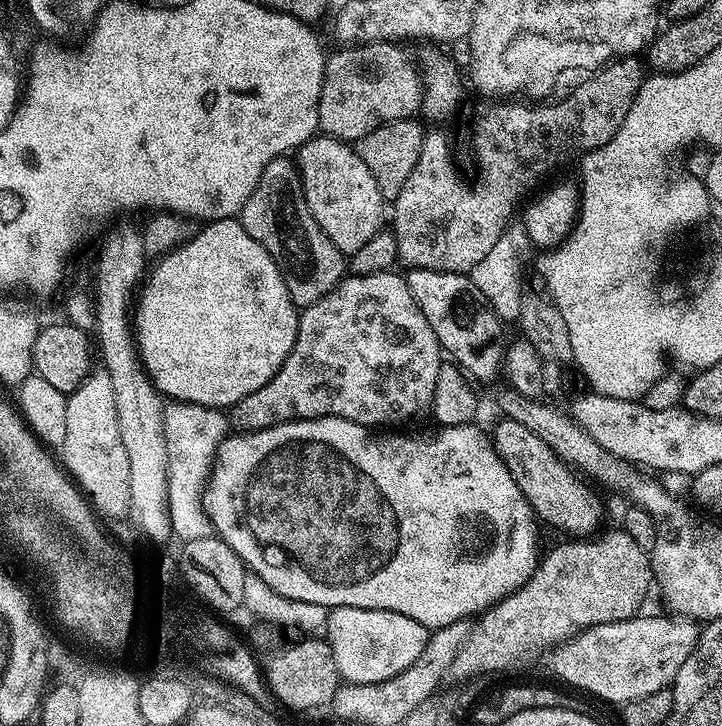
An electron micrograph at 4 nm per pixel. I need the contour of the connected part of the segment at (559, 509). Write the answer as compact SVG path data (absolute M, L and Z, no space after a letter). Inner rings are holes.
M501 419L496 432L491 433L496 452L504 460L518 488L522 490L532 511L541 521L544 520L552 528L557 528L568 538L588 538L597 531L596 527L604 520L604 504L587 479L581 478L569 465L565 464L538 434L526 430L522 422Z

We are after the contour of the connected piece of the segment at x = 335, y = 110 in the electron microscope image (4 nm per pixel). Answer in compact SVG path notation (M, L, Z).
M396 42L378 44L357 44L344 46L327 57L324 62L324 81L322 94L318 102L319 131L325 136L333 136L336 140L358 142L370 130L395 120L412 118L422 108L422 76L414 65L408 61L401 45Z

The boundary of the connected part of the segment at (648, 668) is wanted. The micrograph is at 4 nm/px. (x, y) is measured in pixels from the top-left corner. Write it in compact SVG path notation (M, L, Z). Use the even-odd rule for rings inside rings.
M637 614L628 620L587 628L555 649L550 658L553 670L566 683L585 688L590 695L609 700L617 706L669 687L676 679L682 662L690 658L700 637L701 625L675 614L644 615Z

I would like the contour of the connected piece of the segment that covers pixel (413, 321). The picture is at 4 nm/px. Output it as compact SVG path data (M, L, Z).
M396 270L370 274L369 276L345 275L344 279L336 285L330 294L318 298L318 302L311 304L309 308L300 312L300 321L298 322L298 334L292 347L292 353L286 358L284 365L270 378L262 390L254 390L254 394L246 394L242 402L233 404L230 409L230 424L233 429L241 433L257 432L263 428L269 428L275 424L285 424L291 420L313 420L323 416L337 416L346 418L355 424L365 426L380 426L376 424L404 424L411 416L420 416L429 411L434 402L434 386L438 382L438 370L442 363L442 349L434 330L430 330L430 322L426 322L426 314L418 310L418 302L414 302L414 294L410 294L410 286L403 275L399 276Z

